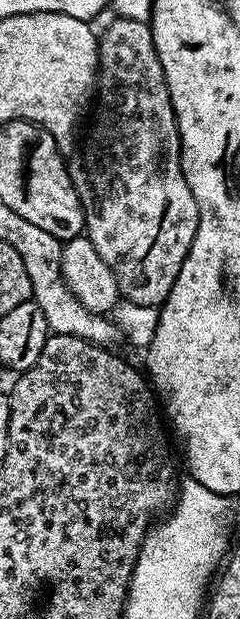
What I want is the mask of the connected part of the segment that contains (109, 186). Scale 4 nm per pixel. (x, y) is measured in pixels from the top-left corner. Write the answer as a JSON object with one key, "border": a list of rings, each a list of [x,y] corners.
{"border":[[[119,17],[101,33],[97,104],[93,117],[94,113],[96,121],[91,125],[91,138],[83,157],[83,165],[87,168],[87,186],[81,189],[85,235],[93,247],[97,247],[97,255],[105,259],[109,271],[117,275],[119,292],[126,300],[162,306],[197,235],[199,208],[187,181],[179,124],[148,22]]]}

